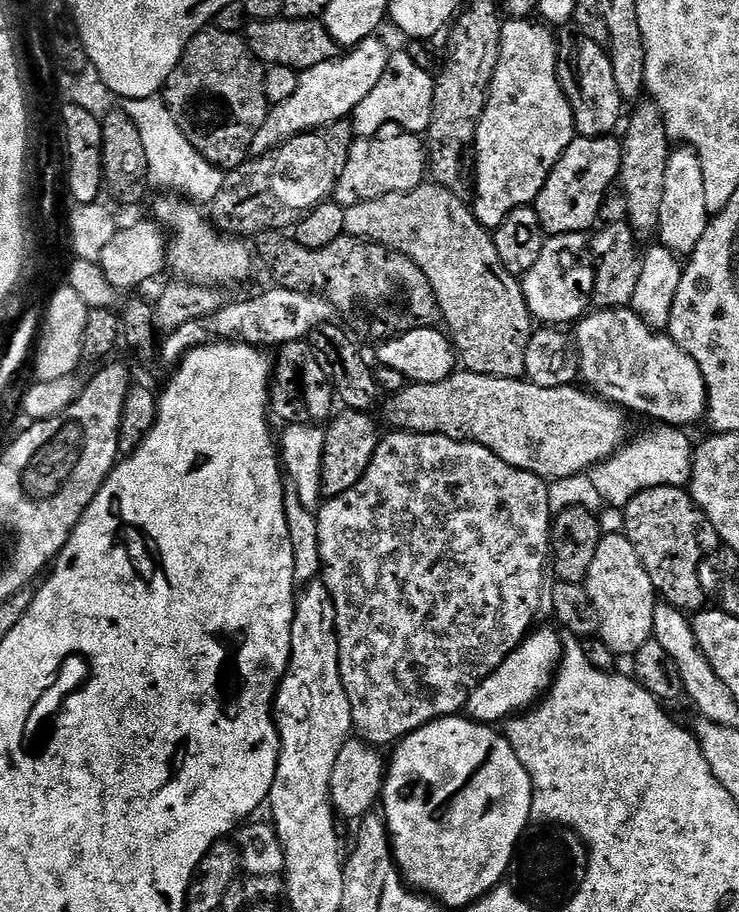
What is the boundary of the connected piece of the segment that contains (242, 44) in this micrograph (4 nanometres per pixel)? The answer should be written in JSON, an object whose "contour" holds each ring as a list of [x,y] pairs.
{"contour":[[[209,26],[188,43],[176,69],[167,73],[162,89],[164,105],[170,110],[174,122],[178,122],[182,134],[186,134],[190,146],[221,170],[236,170],[245,163],[243,160],[250,156],[258,130],[262,130],[262,122],[266,122],[270,105],[266,98],[264,69],[265,65],[252,53],[243,35],[223,33]]]}

